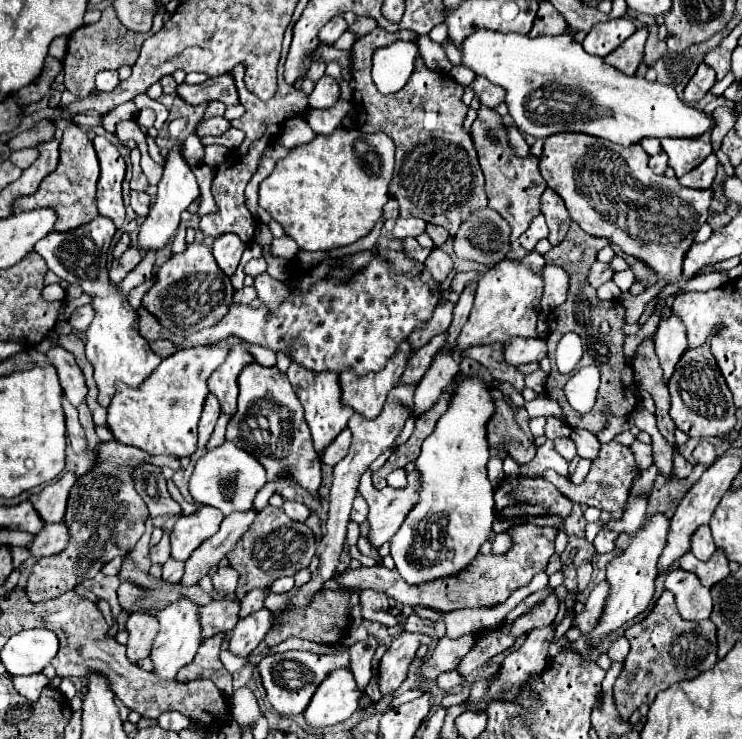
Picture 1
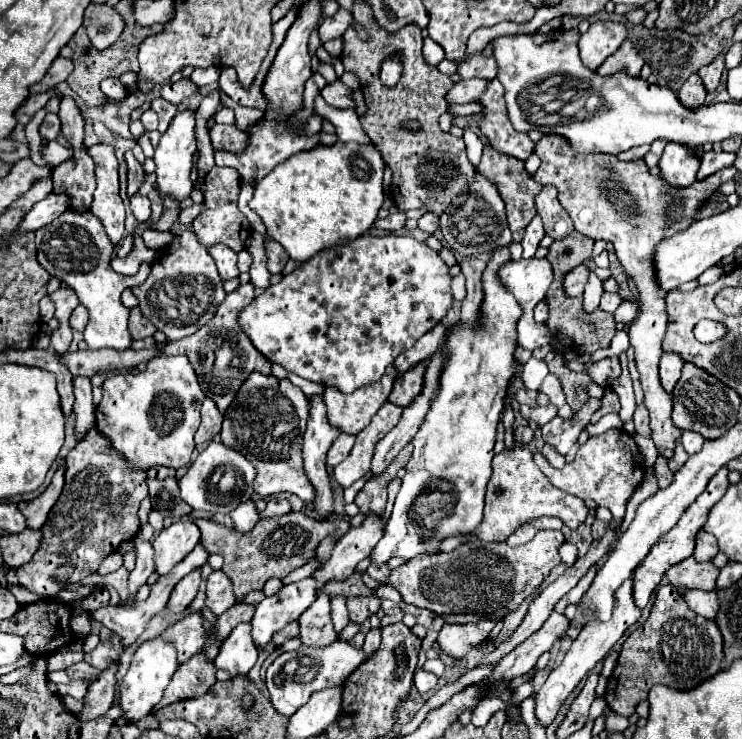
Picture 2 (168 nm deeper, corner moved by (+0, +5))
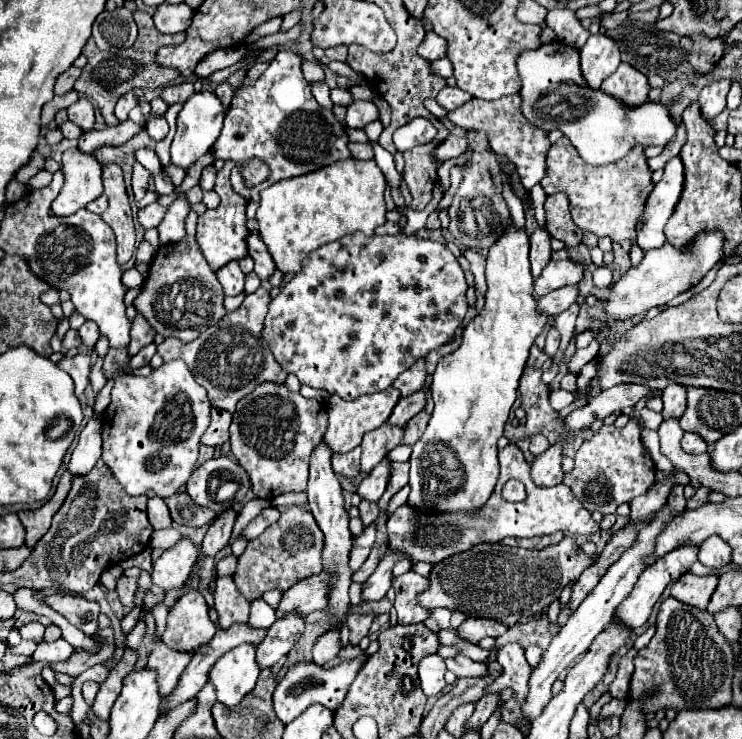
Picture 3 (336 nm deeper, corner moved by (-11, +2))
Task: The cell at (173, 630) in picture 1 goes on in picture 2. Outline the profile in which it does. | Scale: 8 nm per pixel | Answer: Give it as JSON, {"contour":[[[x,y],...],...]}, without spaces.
{"contour":[[[154,637],[152,641],[146,641],[138,647],[138,651],[132,657],[128,673],[122,677],[122,685],[118,693],[118,707],[124,711],[122,719],[126,719],[126,723],[136,723],[144,719],[150,713],[150,709],[160,701],[168,681],[172,679],[174,671],[178,669],[174,651],[176,649],[172,649],[172,645],[168,645],[160,637]]]}

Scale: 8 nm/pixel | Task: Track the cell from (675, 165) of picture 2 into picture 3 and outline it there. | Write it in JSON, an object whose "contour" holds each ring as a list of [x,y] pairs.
{"contour":[[[679,156],[671,158],[665,166],[665,174],[661,182],[655,184],[651,196],[647,198],[647,208],[639,220],[637,228],[637,244],[641,250],[659,248],[665,244],[663,228],[675,212],[675,204],[683,192],[683,162]]]}

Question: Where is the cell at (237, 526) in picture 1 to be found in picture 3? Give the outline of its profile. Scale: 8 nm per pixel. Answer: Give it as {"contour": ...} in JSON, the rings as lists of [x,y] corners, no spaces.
{"contour":[[[191,590],[169,610],[167,630],[163,634],[163,642],[175,650],[193,652],[199,646],[207,644],[217,626],[209,620],[209,606],[199,590]]]}

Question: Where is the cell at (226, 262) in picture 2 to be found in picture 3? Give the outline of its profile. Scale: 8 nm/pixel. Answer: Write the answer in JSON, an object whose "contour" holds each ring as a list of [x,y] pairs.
{"contour":[[[233,260],[231,264],[225,264],[219,272],[217,278],[225,290],[227,296],[235,296],[239,292],[243,292],[243,282],[245,282],[245,274],[239,268],[239,262]]]}

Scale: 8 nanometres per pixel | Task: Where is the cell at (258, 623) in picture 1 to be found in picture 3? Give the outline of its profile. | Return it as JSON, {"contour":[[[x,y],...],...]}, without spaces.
{"contour":[[[241,644],[229,650],[217,664],[211,668],[211,682],[217,688],[217,700],[227,708],[233,708],[241,702],[245,694],[255,688],[261,668],[255,664],[255,646]]]}

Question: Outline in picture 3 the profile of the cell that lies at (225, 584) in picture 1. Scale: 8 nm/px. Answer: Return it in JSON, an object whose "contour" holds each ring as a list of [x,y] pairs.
{"contour":[[[217,578],[213,598],[215,598],[215,608],[219,612],[221,628],[229,628],[235,622],[247,622],[249,602],[237,592],[233,578]]]}

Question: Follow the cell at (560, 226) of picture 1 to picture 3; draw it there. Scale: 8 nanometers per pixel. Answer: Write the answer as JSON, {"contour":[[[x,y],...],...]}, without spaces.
{"contour":[[[563,192],[551,194],[545,200],[545,212],[547,212],[547,230],[553,238],[563,240],[565,246],[579,246],[583,232],[575,228],[575,222],[571,218],[569,200]]]}

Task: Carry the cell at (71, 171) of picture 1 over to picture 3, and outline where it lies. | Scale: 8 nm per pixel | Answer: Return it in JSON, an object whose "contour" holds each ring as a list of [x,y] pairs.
{"contour":[[[79,98],[75,104],[71,104],[67,108],[67,114],[69,114],[69,120],[75,122],[83,132],[89,132],[95,124],[95,112],[93,112],[93,106],[87,98]]]}

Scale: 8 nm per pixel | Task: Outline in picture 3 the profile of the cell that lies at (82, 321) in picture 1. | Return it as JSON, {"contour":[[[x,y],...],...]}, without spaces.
{"contour":[[[85,320],[85,324],[79,328],[79,336],[85,346],[93,348],[95,342],[99,340],[99,326],[93,320]]]}

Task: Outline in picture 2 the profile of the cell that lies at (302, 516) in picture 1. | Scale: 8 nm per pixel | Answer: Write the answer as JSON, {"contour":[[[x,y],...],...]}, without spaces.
{"contour":[[[270,497],[266,503],[266,509],[260,513],[260,517],[278,517],[284,515],[286,511],[290,511],[290,503],[278,497]]]}

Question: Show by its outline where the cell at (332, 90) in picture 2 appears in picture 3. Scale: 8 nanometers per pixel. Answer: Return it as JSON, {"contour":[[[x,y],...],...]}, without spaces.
{"contour":[[[353,100],[347,106],[347,126],[349,128],[363,128],[367,122],[373,122],[379,118],[377,106],[367,100]]]}

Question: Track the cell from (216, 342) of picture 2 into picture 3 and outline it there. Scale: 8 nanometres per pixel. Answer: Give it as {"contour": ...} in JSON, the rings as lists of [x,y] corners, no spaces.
{"contour":[[[259,288],[253,294],[247,294],[237,310],[229,312],[215,326],[209,326],[205,332],[201,332],[197,340],[185,344],[179,338],[165,338],[165,342],[157,346],[157,352],[165,362],[181,358],[193,372],[195,380],[207,390],[211,404],[215,408],[235,412],[235,404],[243,396],[251,394],[255,386],[263,382],[283,384],[287,378],[287,372],[279,368],[279,364],[271,356],[271,350],[267,348],[267,342],[261,338],[269,302],[269,292],[265,288]]]}

